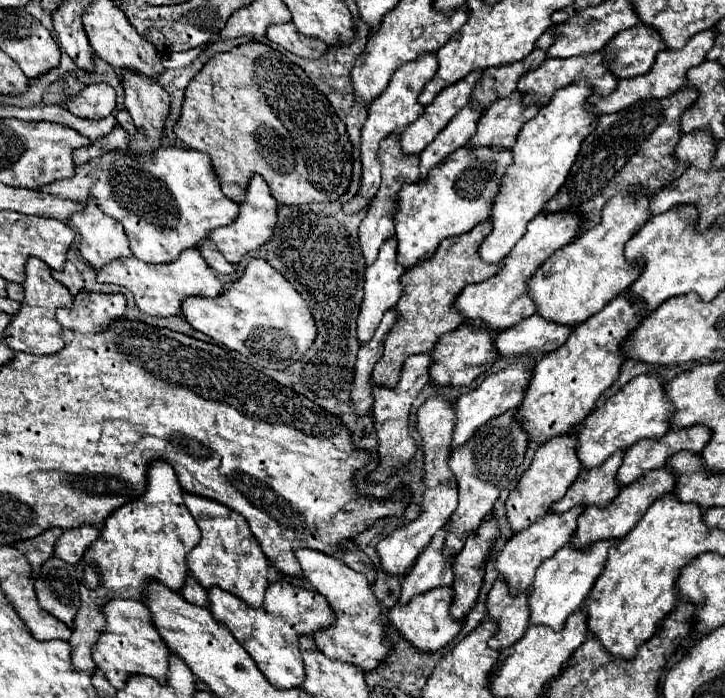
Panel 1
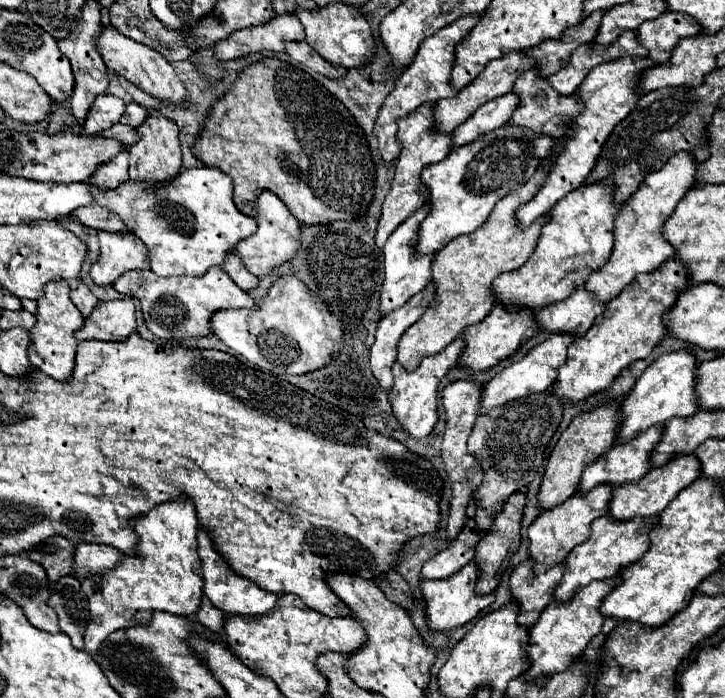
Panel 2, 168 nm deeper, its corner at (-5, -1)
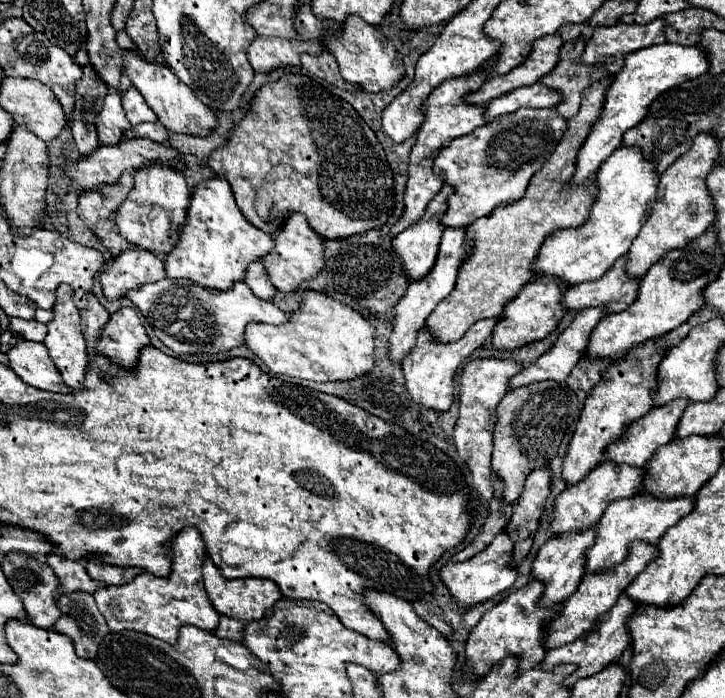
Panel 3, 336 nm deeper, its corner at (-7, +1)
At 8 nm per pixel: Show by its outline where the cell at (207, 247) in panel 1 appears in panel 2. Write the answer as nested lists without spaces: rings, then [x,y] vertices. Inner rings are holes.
[[[228,254],[226,258],[224,258],[224,264],[222,264],[222,268],[226,270],[226,274],[242,288],[242,290],[250,290],[250,288],[256,288],[256,284],[258,284],[258,278],[254,276],[254,274],[250,274],[246,268],[244,268],[244,264],[240,262],[240,256],[238,254]]]

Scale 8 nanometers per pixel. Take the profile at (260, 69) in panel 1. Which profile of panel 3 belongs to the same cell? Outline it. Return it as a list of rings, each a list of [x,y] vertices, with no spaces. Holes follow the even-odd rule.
[[[288,76],[264,86],[254,98],[248,116],[232,132],[230,142],[210,156],[210,168],[230,182],[240,212],[266,234],[274,234],[274,222],[282,224],[292,212],[304,214],[310,226],[328,240],[348,238],[384,226],[396,198],[390,196],[394,190],[394,172],[382,144],[348,102],[312,78],[302,78],[304,76],[294,76],[292,82]]]

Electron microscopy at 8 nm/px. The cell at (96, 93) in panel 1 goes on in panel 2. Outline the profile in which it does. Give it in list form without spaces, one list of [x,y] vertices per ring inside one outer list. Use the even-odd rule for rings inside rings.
[[[100,94],[96,96],[90,112],[84,118],[84,132],[86,134],[96,134],[120,120],[124,114],[124,100],[112,94]]]

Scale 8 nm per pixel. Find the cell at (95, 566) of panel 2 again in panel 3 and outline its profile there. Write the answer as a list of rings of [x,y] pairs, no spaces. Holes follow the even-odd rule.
[[[98,558],[88,560],[86,564],[88,574],[94,580],[104,582],[106,586],[124,586],[130,580],[134,580],[134,576],[142,574],[142,568],[118,568],[118,566],[106,566],[106,564],[98,564]]]

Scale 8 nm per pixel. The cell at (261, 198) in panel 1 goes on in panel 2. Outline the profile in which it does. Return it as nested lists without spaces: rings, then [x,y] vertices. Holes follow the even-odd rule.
[[[264,190],[258,196],[256,222],[258,222],[258,230],[252,236],[240,240],[234,252],[242,258],[248,272],[252,272],[254,276],[264,276],[270,272],[270,268],[286,262],[288,258],[292,258],[292,254],[296,254],[300,246],[300,222],[292,218],[292,214],[288,214],[284,202],[280,202],[280,198],[270,190]]]

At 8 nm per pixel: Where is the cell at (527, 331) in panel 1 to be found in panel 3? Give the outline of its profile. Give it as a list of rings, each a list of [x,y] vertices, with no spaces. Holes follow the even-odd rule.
[[[622,256],[602,280],[594,280],[594,284],[576,284],[570,286],[564,304],[568,310],[590,308],[590,306],[610,306],[610,312],[626,310],[638,296],[638,278],[628,278],[626,274],[628,256]]]

